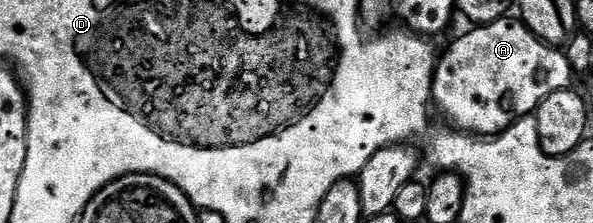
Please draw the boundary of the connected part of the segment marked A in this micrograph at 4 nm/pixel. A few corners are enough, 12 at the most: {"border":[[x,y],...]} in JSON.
{"border":[[520,19],[467,28],[433,104],[497,135],[576,74]]}

